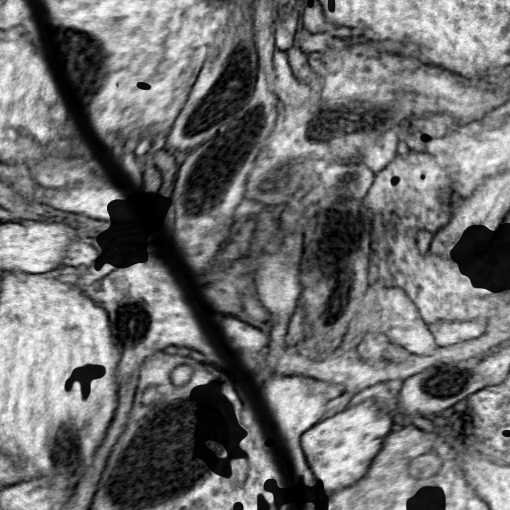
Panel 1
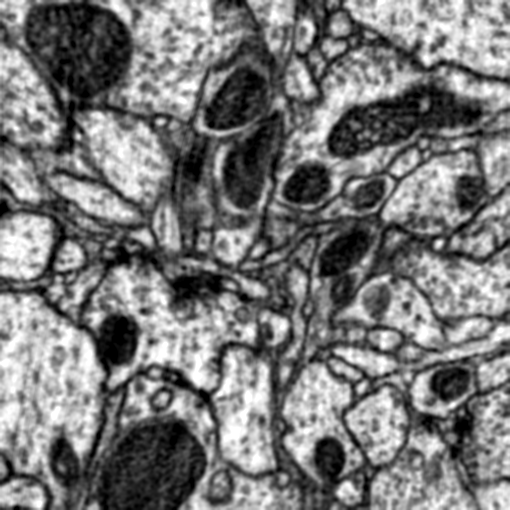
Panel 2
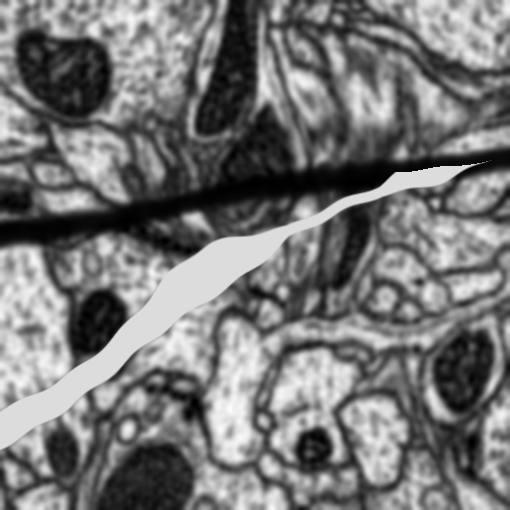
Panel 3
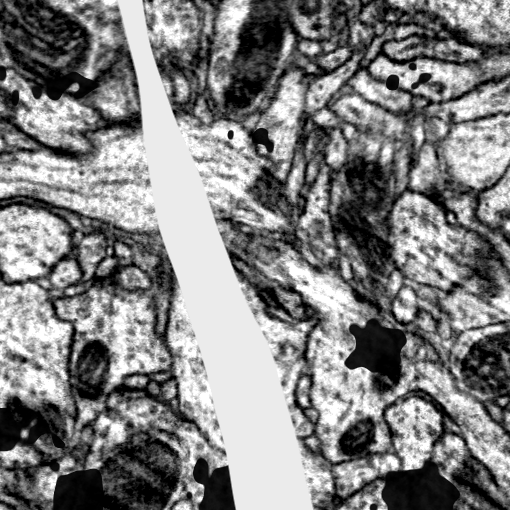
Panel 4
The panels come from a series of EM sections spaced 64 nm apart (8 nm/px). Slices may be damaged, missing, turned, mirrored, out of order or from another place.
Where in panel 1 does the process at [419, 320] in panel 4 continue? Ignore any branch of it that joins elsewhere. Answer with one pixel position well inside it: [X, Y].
[395, 354]

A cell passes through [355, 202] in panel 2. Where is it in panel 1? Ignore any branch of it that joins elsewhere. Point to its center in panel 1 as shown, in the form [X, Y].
[333, 181]

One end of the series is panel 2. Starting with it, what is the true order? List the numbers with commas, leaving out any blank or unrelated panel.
2, 1, 3, 4

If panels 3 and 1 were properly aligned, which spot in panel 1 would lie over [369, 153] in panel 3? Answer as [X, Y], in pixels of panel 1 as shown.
[347, 121]

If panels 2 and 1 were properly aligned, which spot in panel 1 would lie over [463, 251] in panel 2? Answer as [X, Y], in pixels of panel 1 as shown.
[444, 259]

